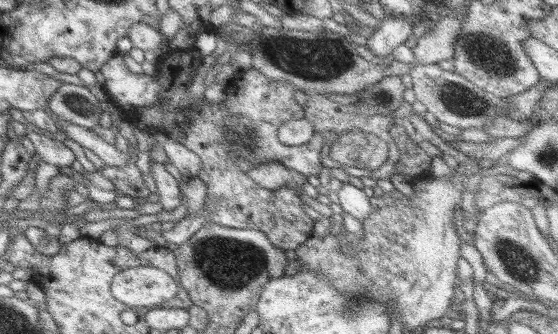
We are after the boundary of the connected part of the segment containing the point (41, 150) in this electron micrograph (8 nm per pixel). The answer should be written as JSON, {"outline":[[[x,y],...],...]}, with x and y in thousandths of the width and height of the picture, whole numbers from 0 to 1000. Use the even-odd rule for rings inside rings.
{"outline":[[[52,389],[45,407],[61,437],[65,467],[73,482],[90,488],[90,494],[100,494],[109,509],[125,509],[129,488],[133,488],[134,464],[118,440],[116,428],[86,416],[86,410],[72,404],[72,398],[61,398],[61,392]]]}

